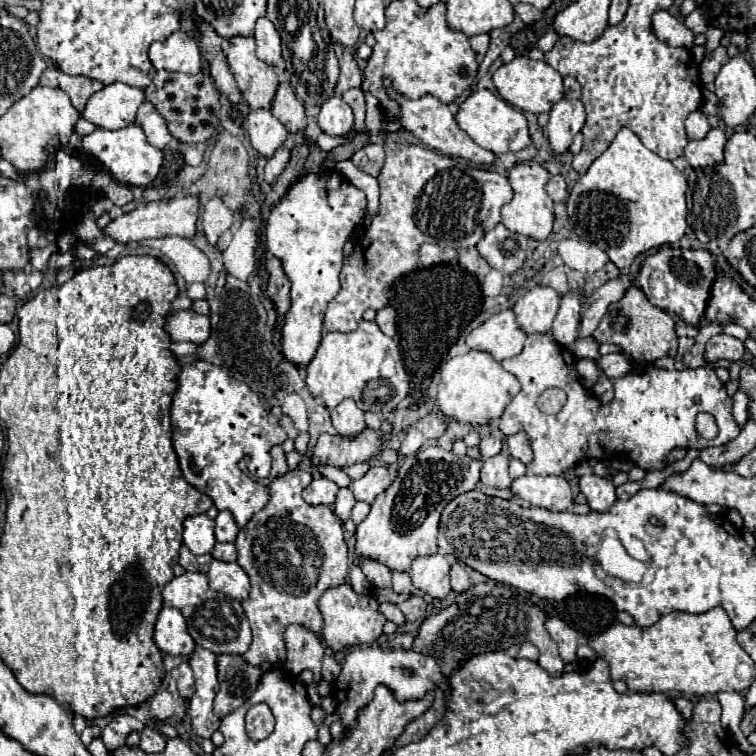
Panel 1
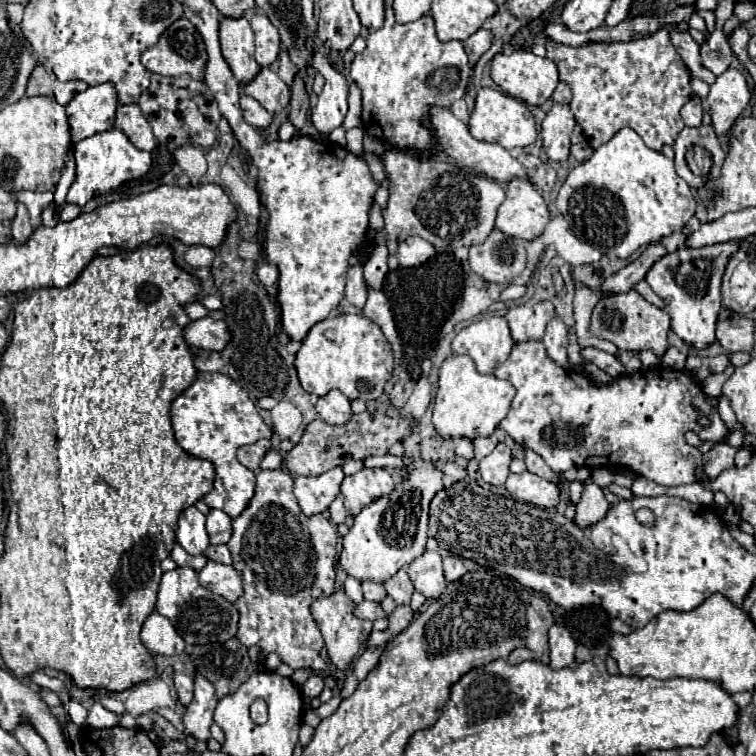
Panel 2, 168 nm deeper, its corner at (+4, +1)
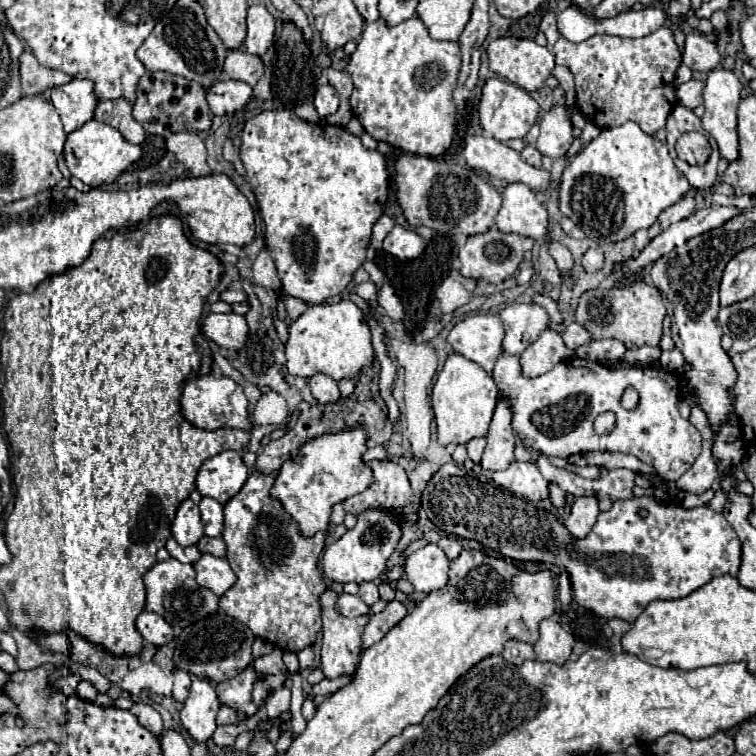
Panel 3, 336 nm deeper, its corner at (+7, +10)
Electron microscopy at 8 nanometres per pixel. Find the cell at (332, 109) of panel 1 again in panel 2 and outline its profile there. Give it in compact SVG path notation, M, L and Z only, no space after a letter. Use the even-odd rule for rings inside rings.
M314 49L312 67L324 77L324 89L318 95L318 103L312 109L312 123L322 135L330 135L336 127L342 125L348 109L348 81L338 73L318 49Z

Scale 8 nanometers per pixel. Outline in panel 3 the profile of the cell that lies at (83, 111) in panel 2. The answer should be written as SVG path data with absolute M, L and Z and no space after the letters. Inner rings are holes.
M71 80L65 86L51 88L49 98L57 108L67 134L89 122L99 104L93 80Z

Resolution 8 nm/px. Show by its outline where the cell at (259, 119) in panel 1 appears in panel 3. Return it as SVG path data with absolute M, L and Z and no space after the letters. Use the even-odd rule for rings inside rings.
M237 80L215 82L207 90L209 108L217 116L223 116L223 114L231 116L235 112L241 112L251 100L253 100L253 88Z

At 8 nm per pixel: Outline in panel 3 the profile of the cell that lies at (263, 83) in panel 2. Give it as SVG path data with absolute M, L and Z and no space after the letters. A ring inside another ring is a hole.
M239 48L227 54L223 70L231 80L241 80L247 82L249 86L257 86L257 82L265 74L265 64L259 56L251 56Z

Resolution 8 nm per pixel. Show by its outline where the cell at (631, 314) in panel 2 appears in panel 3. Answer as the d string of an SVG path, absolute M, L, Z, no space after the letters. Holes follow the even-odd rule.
M633 282L627 288L593 288L579 298L575 320L587 328L593 340L617 338L631 346L659 346L661 340L661 322L665 318L665 302L659 290L645 282Z

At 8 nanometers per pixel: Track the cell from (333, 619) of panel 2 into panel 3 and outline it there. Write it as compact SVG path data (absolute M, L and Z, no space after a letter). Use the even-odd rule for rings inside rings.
M325 590L319 598L321 604L321 618L323 618L323 646L321 646L321 670L325 678L337 678L341 674L353 674L355 666L359 662L359 644L365 624L369 622L369 616L357 616L347 618L337 612L337 598L339 594L333 590Z

